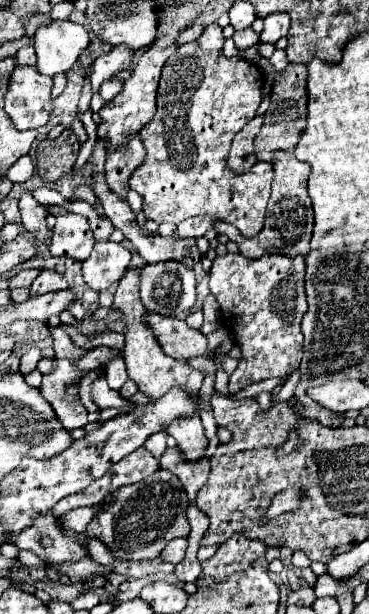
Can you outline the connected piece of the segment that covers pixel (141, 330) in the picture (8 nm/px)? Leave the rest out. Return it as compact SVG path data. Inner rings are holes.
M128 270L126 276L120 280L118 284L118 290L114 294L114 304L112 308L99 307L94 312L94 318L96 320L104 319L107 317L111 310L118 310L124 314L124 322L126 322L126 332L124 332L124 338L126 338L126 344L122 348L122 358L126 362L126 370L128 370L128 378L132 378L140 392L148 394L152 400L158 400L160 396L164 396L172 386L180 386L184 388L186 392L198 392L200 386L202 386L202 380L204 380L204 374L200 370L194 370L190 368L186 362L180 362L180 360L174 360L170 356L166 356L156 340L156 336L152 334L152 330L144 324L144 312L146 308L142 306L140 302L140 296L138 296L138 272L140 270Z

